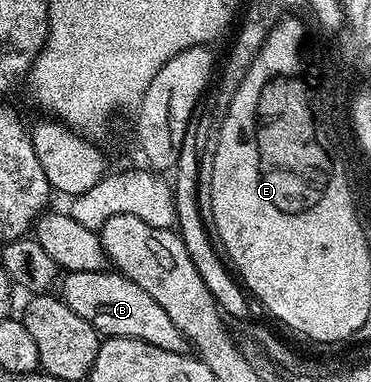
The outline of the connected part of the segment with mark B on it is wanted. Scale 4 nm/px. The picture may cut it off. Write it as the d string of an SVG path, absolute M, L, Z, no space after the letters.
M106 268L99 272L68 272L60 279L59 297L61 301L75 312L75 316L83 316L87 324L97 329L98 335L105 338L134 338L147 344L155 344L155 348L163 348L165 352L186 353L187 339L183 332L167 316L167 312L148 292L143 292L135 280Z

